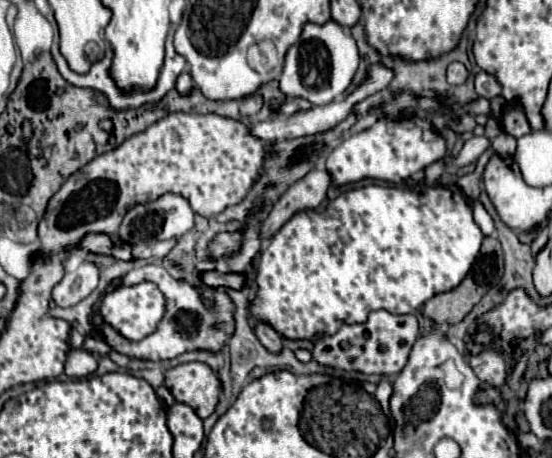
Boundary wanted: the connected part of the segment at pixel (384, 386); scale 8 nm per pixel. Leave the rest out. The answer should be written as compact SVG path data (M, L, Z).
M382 379L376 385L374 383L362 383L362 389L366 393L370 393L374 397L374 401L380 403L382 409L388 409L388 399L392 395L392 383L388 379Z

